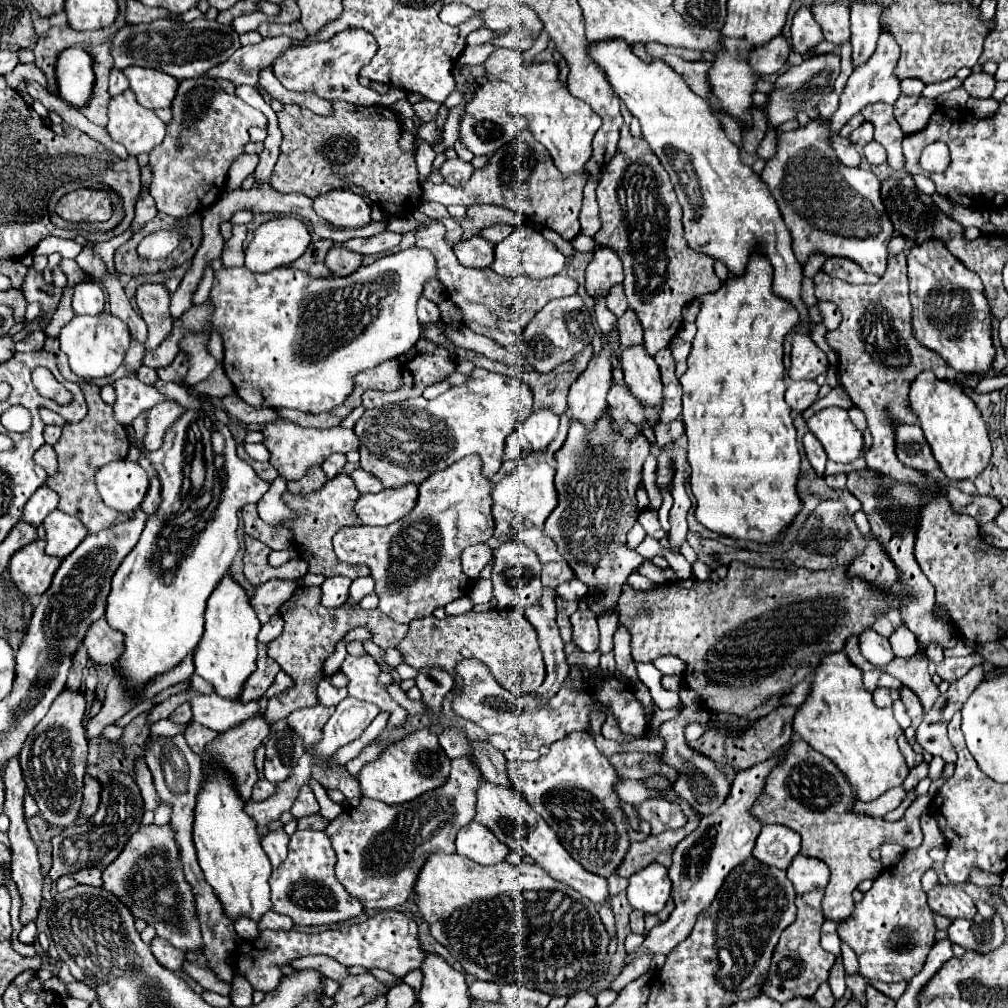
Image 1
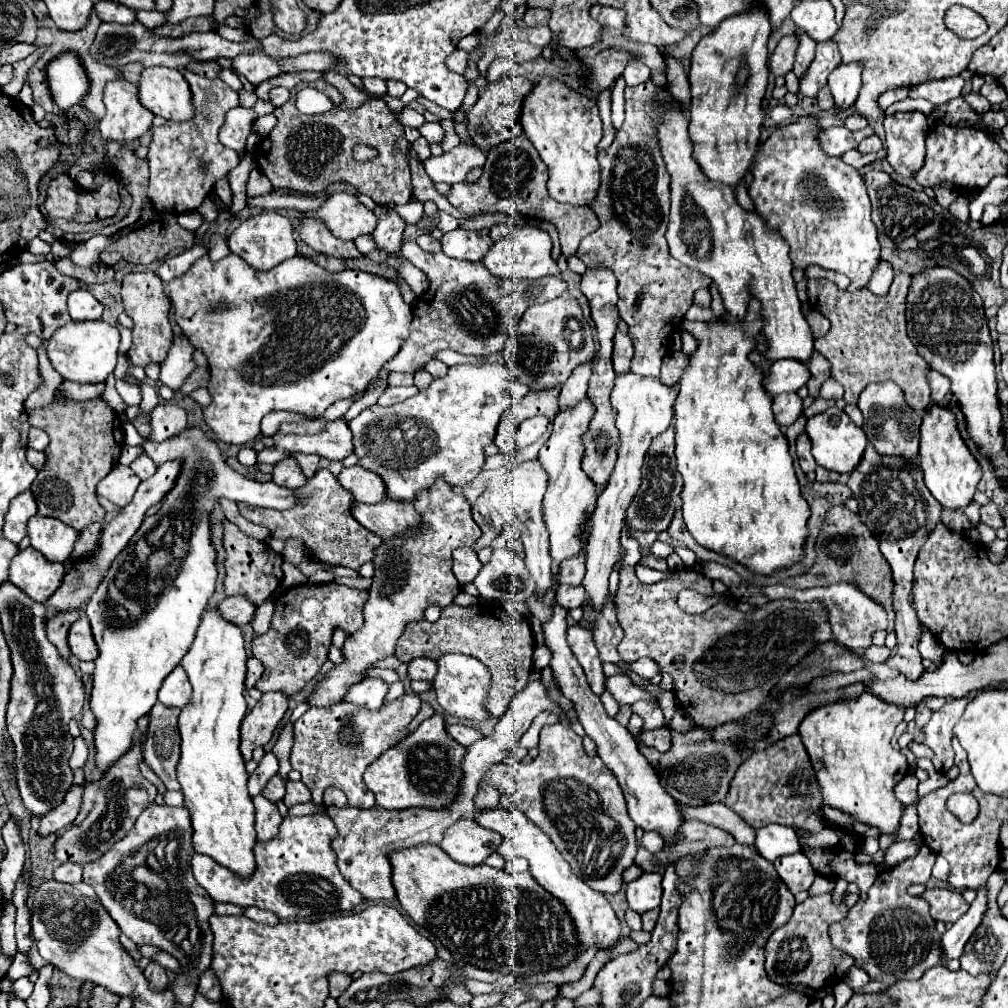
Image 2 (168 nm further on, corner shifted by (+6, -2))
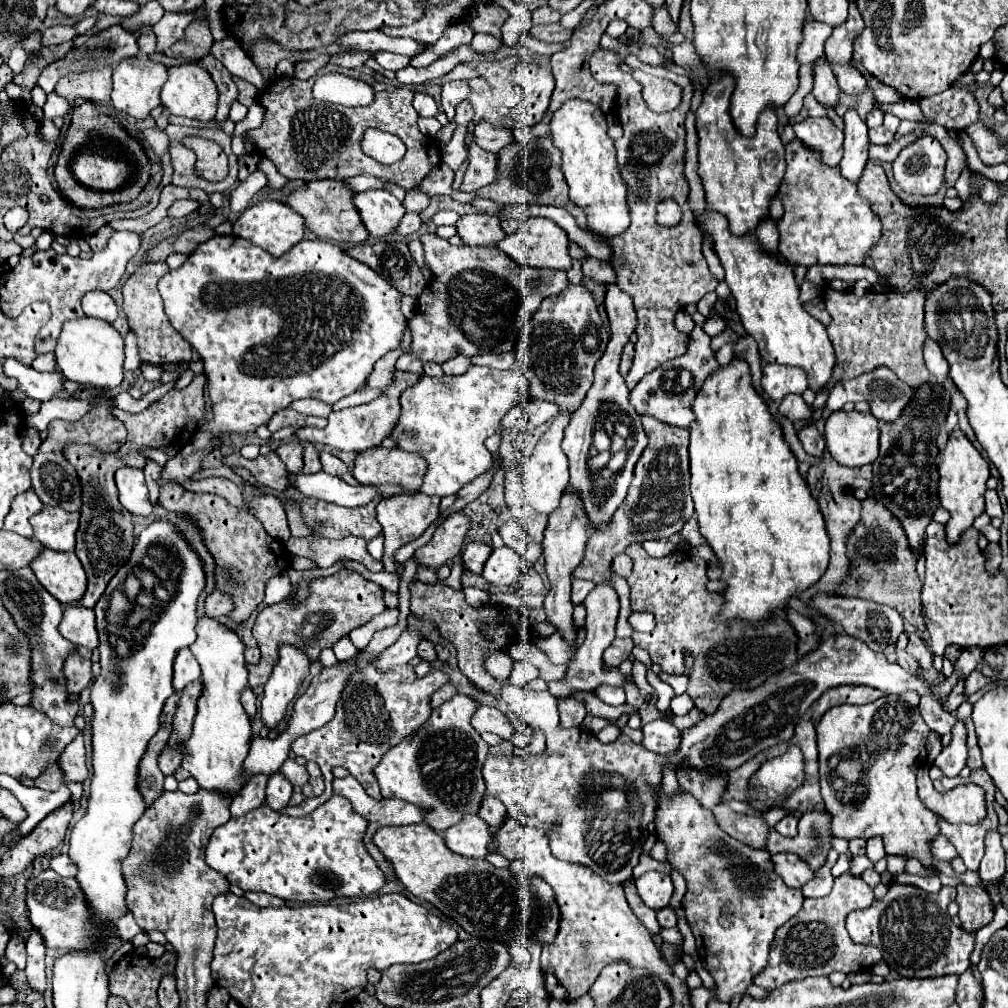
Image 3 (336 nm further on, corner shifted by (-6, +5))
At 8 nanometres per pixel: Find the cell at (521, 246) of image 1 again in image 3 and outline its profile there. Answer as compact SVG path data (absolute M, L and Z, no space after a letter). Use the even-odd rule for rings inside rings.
M528 217L524 223L520 223L516 233L506 235L498 243L498 249L502 249L508 257L518 261L520 265L568 271L572 267L572 259L568 255L568 245L570 245L570 239L560 225L556 225L554 221L550 221L546 217Z

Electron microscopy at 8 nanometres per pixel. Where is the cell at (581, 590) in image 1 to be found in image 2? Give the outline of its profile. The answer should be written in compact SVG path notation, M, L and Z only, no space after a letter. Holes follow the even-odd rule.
M558 586L556 588L556 602L566 610L582 606L584 600L586 600L584 586Z

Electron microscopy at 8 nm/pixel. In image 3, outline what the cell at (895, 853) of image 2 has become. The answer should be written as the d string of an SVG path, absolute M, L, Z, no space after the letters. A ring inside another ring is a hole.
M938 835L934 841L932 841L932 853L940 859L940 861L952 861L958 857L954 845L944 837L944 835Z

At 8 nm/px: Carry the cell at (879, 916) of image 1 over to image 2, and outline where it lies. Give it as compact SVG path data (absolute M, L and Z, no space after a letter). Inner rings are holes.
M922 846L916 856L880 872L866 898L858 900L844 920L830 924L832 944L848 952L856 966L872 980L886 986L900 980L918 980L928 968L940 964L940 934L936 932L936 922L928 916L930 906L922 896L908 894L908 886L928 882L934 860L936 854L928 846Z

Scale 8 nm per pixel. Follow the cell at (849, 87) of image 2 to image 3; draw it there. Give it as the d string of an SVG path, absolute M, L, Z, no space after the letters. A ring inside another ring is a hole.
M848 109L844 115L844 157L840 161L840 173L852 181L858 183L860 173L868 161L868 127L858 117L854 109Z

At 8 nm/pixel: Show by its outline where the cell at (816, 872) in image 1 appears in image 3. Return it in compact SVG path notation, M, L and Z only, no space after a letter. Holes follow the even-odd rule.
M776 853L772 855L772 863L776 873L788 887L800 889L806 881L814 877L814 871L808 867L808 863L804 863L798 855L792 853Z

